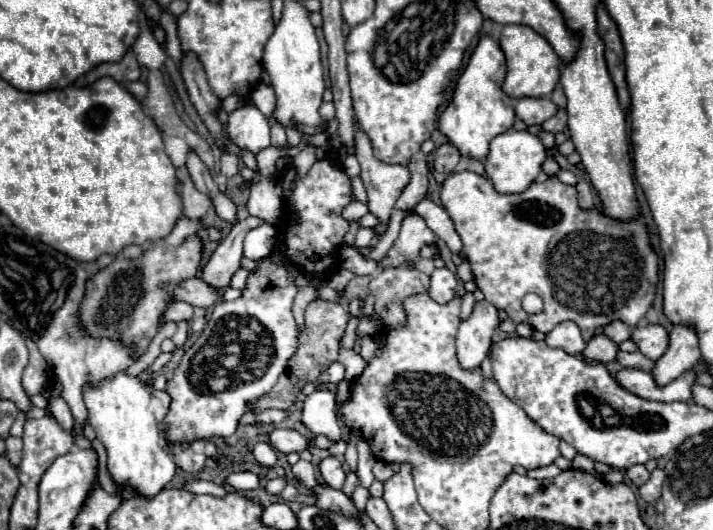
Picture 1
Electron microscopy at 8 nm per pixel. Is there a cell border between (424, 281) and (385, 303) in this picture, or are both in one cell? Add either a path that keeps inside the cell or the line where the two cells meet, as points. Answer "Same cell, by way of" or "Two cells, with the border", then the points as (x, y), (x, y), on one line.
Same cell, by way of (420, 275)

